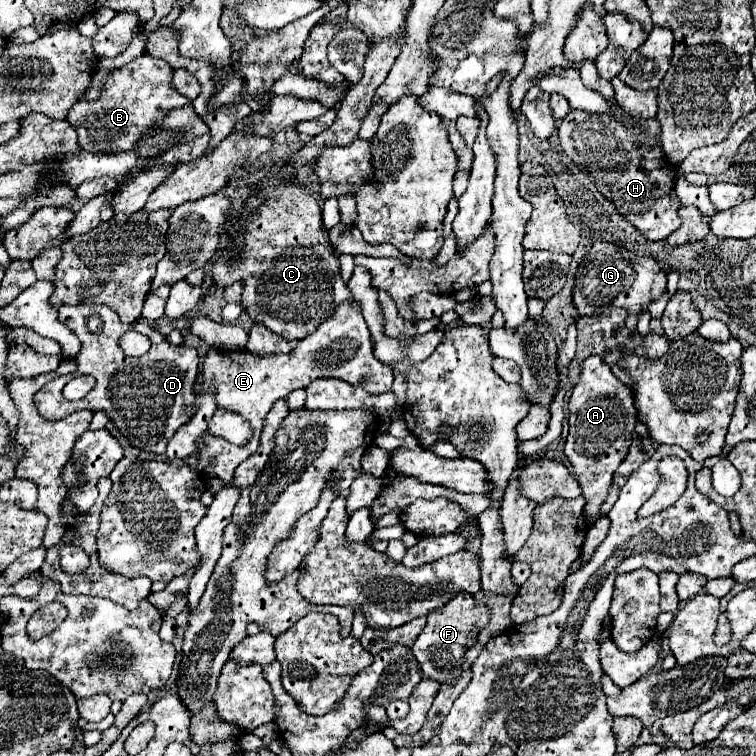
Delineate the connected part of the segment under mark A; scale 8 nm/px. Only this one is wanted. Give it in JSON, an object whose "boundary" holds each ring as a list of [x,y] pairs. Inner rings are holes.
{"boundary":[[[590,356],[584,360],[580,382],[574,386],[568,406],[570,432],[564,444],[564,454],[578,476],[582,496],[586,498],[584,516],[592,528],[602,516],[600,506],[608,496],[612,474],[628,454],[630,438],[636,428],[636,406],[632,400],[632,390],[612,374],[610,366],[600,356]]]}

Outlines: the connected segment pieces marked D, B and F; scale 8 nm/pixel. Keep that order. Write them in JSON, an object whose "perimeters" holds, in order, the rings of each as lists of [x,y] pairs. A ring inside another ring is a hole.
{"perimeters":[[[[60,306],[60,322],[64,322],[82,342],[82,348],[76,356],[78,368],[72,374],[60,376],[52,382],[48,382],[40,392],[36,392],[34,402],[38,408],[38,414],[46,420],[60,420],[70,416],[78,410],[102,410],[114,426],[122,432],[122,436],[140,450],[152,452],[152,454],[164,454],[166,444],[174,436],[174,432],[184,426],[196,412],[194,406],[194,382],[198,376],[198,364],[200,356],[196,348],[190,346],[172,346],[158,330],[150,328],[146,322],[134,322],[134,324],[120,324],[116,312],[112,312],[108,306]],[[94,310],[102,316],[104,330],[102,334],[90,334],[86,328],[88,312]],[[128,330],[146,334],[152,342],[148,354],[142,358],[130,358],[120,348],[120,336]],[[92,374],[96,378],[94,390],[78,400],[68,402],[62,396],[62,388],[68,384],[68,380]]],[[[142,54],[106,78],[102,96],[96,102],[76,102],[66,120],[76,128],[78,144],[86,152],[132,150],[134,142],[152,124],[160,122],[170,108],[186,106],[190,100],[172,88],[172,68],[168,62]]],[[[458,594],[446,606],[428,614],[428,624],[416,638],[412,652],[420,664],[422,678],[436,680],[440,684],[454,684],[460,680],[464,670],[464,652],[472,648],[478,640],[480,630],[488,624],[490,610],[484,602],[476,602],[470,594]]]]}

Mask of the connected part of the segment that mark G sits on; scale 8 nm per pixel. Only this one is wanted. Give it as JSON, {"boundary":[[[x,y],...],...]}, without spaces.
{"boundary":[[[596,242],[590,252],[580,260],[574,286],[574,306],[580,316],[596,316],[608,312],[608,308],[624,308],[628,312],[628,328],[636,330],[640,312],[648,310],[648,304],[658,300],[666,292],[666,272],[656,260],[648,256],[636,256],[618,244]]]}

